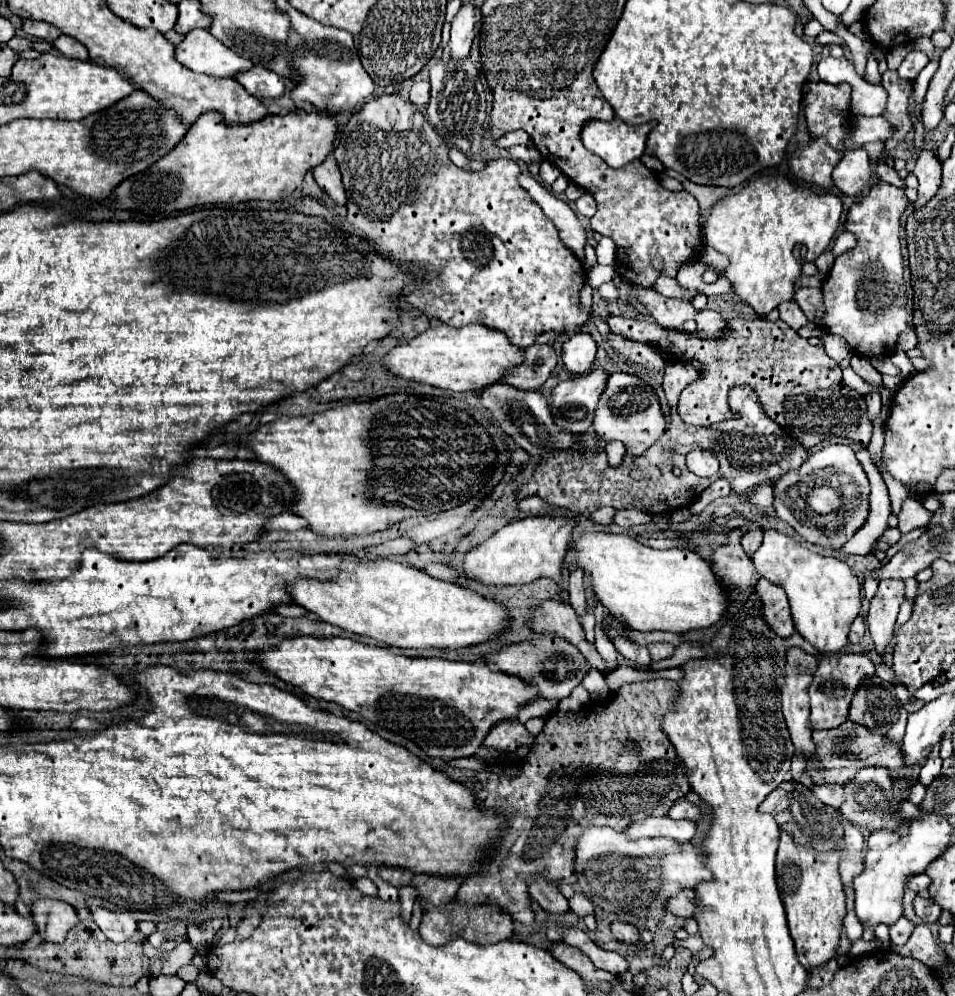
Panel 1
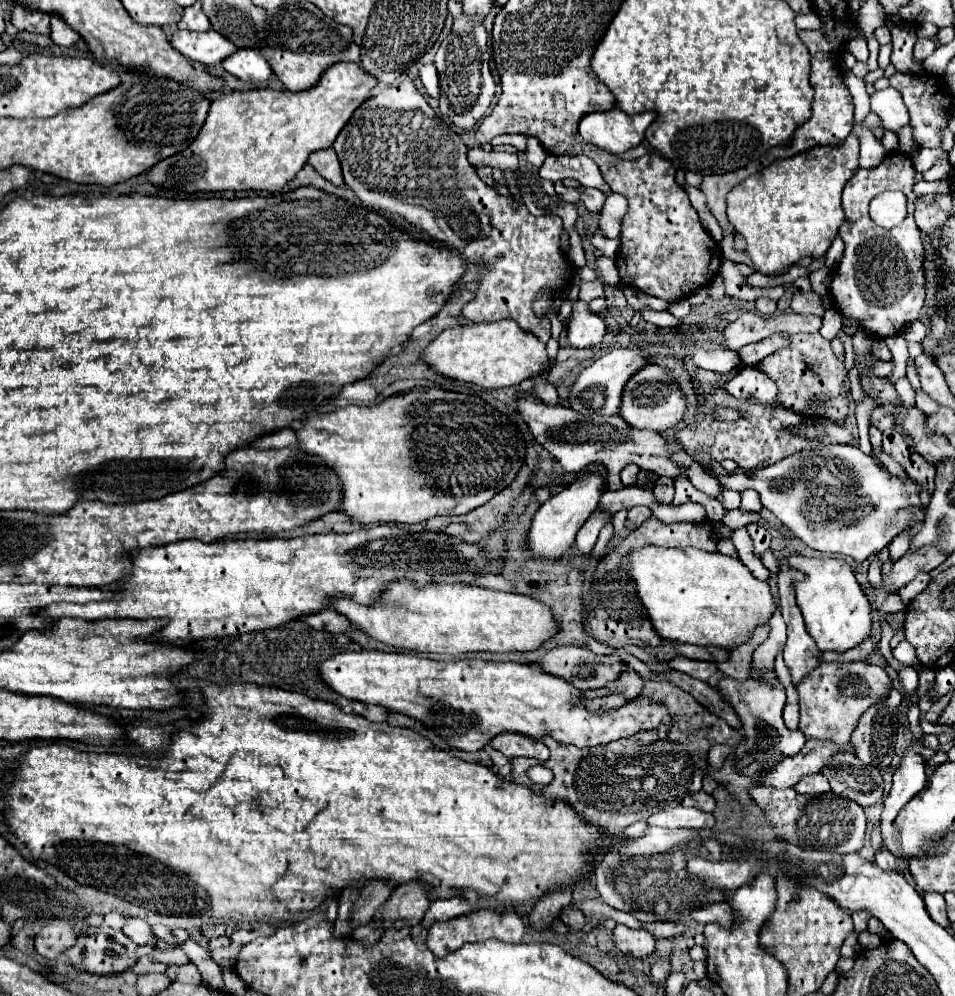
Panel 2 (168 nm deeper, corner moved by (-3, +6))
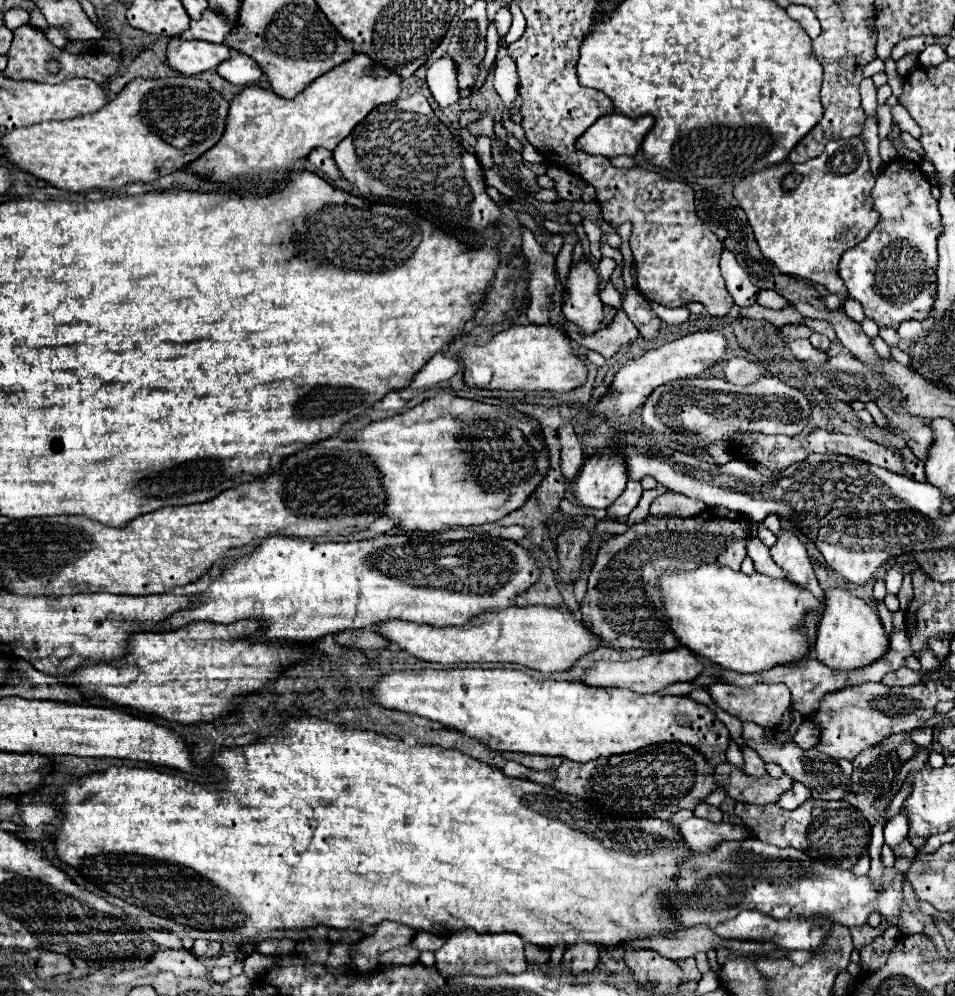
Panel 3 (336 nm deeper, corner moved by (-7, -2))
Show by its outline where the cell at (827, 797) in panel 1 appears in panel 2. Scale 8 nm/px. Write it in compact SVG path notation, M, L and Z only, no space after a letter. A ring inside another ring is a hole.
M823 774L807 776L807 778L801 778L801 782L795 786L795 790L801 794L821 794L821 792L829 790L829 780L825 780Z

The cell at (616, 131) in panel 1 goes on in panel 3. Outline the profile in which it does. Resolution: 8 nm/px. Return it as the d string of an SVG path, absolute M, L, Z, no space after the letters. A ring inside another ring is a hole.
M607 114L601 116L595 124L591 124L575 142L575 146L587 154L599 154L605 158L613 156L633 156L649 128L653 126L653 116L627 118L623 114Z

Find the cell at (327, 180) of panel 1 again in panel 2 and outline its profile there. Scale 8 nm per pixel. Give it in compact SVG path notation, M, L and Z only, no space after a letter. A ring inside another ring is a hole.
M327 148L327 150L321 150L321 152L313 152L309 156L309 164L325 178L329 180L331 184L335 186L343 186L343 176L341 176L341 166L339 166L339 160L337 160L337 154L333 152L333 148Z

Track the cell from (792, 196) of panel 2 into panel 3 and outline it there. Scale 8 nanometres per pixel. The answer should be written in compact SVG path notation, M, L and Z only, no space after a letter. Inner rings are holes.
M859 136L829 142L823 154L815 160L807 160L803 164L783 162L777 166L769 166L761 172L753 172L745 176L737 184L737 200L747 214L747 220L753 228L753 234L759 242L759 248L765 258L769 258L777 268L789 276L809 278L815 284L823 284L832 294L847 294L845 284L837 276L837 260L843 250L853 248L857 242L865 240L869 232L879 222L879 212L873 208L871 190L873 190L873 174L869 170L869 154ZM799 174L801 182L795 186L787 186L787 176Z

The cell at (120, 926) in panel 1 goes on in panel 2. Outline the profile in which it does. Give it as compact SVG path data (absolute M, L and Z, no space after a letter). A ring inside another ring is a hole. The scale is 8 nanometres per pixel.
M125 916L125 924L123 924L123 934L127 938L131 938L135 944L147 944L151 938L153 938L153 932L151 932L151 926L147 922L143 922L141 918L131 918L131 916Z

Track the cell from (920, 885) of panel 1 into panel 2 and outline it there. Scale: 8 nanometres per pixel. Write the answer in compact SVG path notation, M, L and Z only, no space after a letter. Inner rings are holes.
M887 850L875 854L875 864L879 864L883 870L895 870L895 872L905 874L905 860L893 856L893 854L887 852Z

